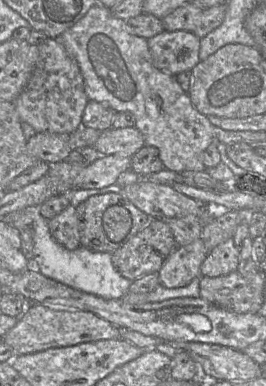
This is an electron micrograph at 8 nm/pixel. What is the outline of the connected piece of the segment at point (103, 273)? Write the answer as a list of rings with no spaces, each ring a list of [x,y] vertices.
[[[27,207],[18,212],[32,212],[34,240],[34,261],[31,266],[38,269],[44,276],[54,279],[74,289],[102,297],[104,299],[122,299],[132,283],[124,278],[112,263],[112,253],[94,252],[83,246],[68,250],[58,244],[52,237],[46,220],[39,212],[39,207]]]

